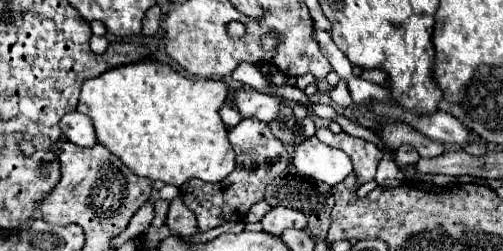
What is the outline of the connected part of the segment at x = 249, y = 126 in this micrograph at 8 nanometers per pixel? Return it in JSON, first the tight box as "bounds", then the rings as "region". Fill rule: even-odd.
{"bounds":[182,119,290,231],"region":[[[242,119],[234,129],[228,131],[228,139],[236,151],[236,167],[222,183],[204,183],[200,179],[188,181],[182,189],[182,201],[196,213],[200,231],[214,229],[228,221],[244,221],[250,207],[264,199],[264,189],[276,179],[290,163],[288,149],[270,133],[266,123],[258,119]]]}

